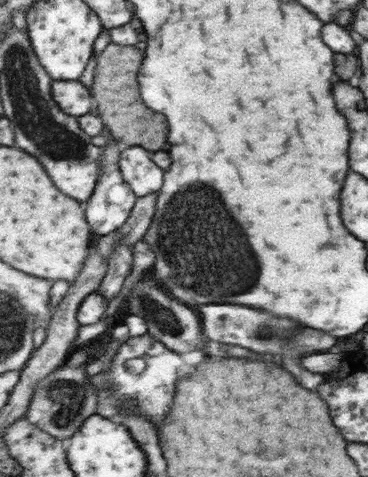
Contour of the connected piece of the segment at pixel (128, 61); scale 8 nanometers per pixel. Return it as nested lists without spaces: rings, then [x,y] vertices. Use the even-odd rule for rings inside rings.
[[[110,43],[98,57],[93,95],[106,128],[124,146],[142,146],[152,153],[167,144],[169,124],[159,112],[150,110],[141,98],[138,80],[143,64],[143,51],[133,45]]]

